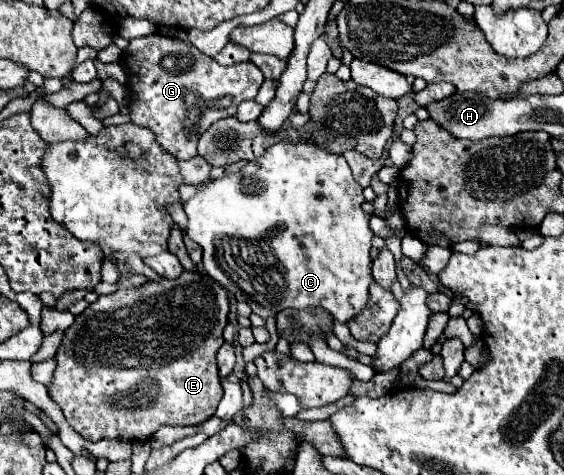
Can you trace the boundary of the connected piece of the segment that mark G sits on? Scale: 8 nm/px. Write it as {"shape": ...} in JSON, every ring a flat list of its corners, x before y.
{"shape":[[162,34,130,40,120,66,128,78,132,122,150,128,158,144,178,160,194,158,196,140,202,132,210,124,234,116,240,102,252,100,264,82,262,72,252,62,220,66,194,44]]}

